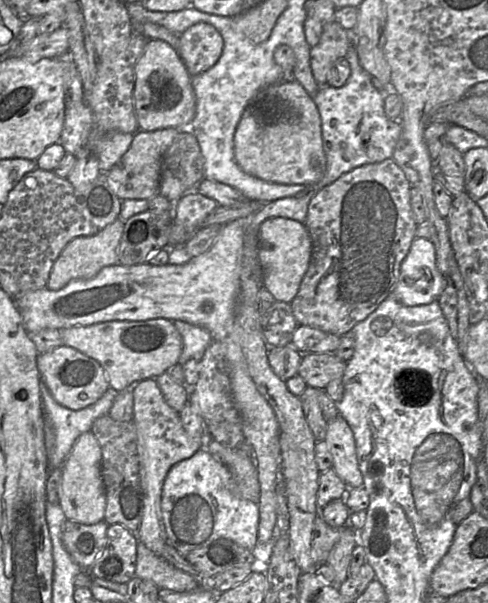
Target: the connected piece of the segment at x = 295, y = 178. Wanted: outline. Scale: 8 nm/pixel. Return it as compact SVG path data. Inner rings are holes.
M296 80L272 84L258 96L258 103L251 105L242 115L234 133L234 157L246 173L277 184L301 184L307 187L318 184L326 173L327 160L323 147L322 123L318 108L303 86ZM262 98L274 99L284 105L284 111L274 122L258 122L256 106Z

